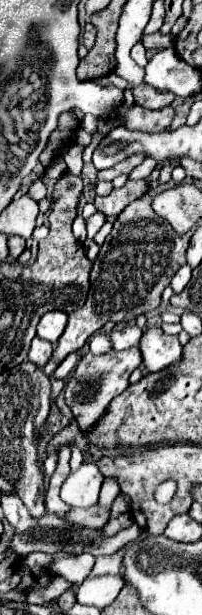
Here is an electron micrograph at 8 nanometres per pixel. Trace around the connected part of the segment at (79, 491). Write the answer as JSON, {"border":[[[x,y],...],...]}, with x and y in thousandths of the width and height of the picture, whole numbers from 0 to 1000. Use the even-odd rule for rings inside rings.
{"border":[[[411,753],[371,769],[342,769],[302,792],[302,811],[351,824],[450,824],[480,818],[510,772],[470,753]]]}

